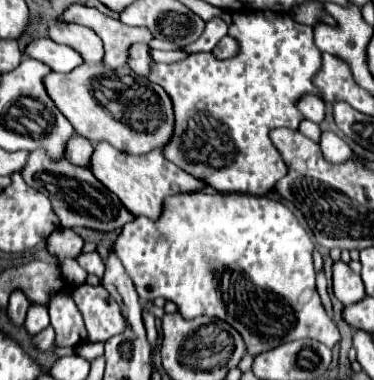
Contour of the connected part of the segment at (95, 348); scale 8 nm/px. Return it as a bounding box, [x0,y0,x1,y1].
[73,341,103,361]

